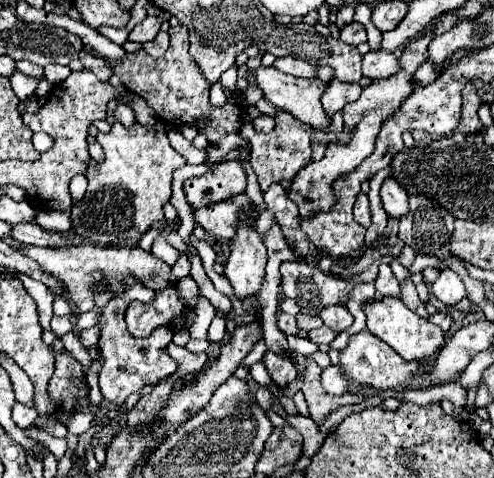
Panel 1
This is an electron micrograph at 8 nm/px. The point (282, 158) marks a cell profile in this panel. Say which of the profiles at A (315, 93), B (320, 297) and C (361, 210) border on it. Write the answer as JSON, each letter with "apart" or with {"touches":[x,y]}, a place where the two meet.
{"A":{"touches":[297,119]},"B":"apart","C":"apart"}

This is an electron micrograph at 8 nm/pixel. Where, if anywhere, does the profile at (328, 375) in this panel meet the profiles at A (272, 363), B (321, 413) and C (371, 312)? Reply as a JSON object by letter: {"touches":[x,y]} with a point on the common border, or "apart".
{"A":"apart","B":{"touches":[325,390]},"C":"apart"}

